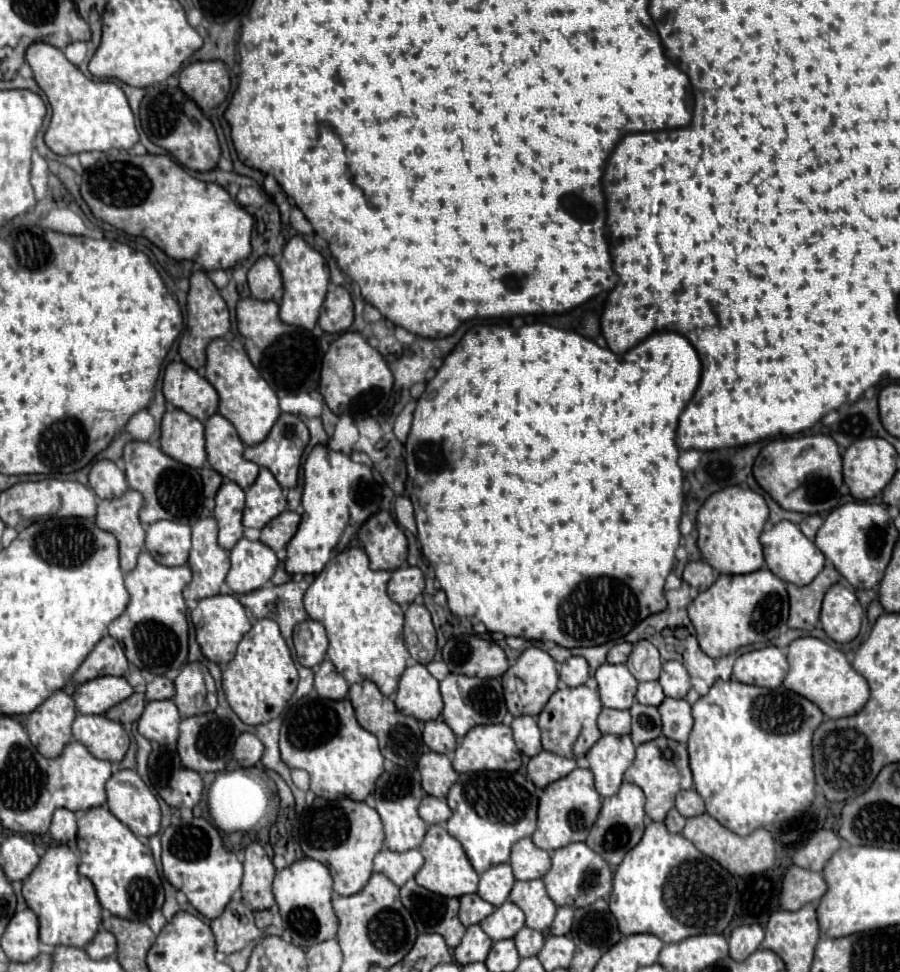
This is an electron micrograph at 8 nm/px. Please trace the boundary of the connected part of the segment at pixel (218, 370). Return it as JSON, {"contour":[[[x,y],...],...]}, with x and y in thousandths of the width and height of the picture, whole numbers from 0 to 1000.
{"contour":[[[238,349],[231,359],[231,373],[229,373],[229,390],[240,398],[244,417],[242,425],[249,427],[264,443],[271,458],[284,458],[296,452],[300,445],[304,433],[311,427],[309,408],[302,402],[302,398],[291,390],[291,386],[282,380],[278,373],[271,355],[264,349],[251,351],[251,349]]]}

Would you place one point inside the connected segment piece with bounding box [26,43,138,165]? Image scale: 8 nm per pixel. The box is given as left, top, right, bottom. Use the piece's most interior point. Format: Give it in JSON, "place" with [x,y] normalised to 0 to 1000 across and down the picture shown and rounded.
{"place":[97,118]}

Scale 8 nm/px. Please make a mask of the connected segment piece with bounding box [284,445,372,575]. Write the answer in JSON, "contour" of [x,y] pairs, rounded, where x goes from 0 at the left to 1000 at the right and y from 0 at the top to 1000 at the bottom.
{"contour":[[[353,458],[347,462],[338,476],[338,509],[336,509],[336,536],[324,552],[324,557],[318,561],[318,590],[322,592],[353,592],[360,581],[364,579],[369,565],[376,561],[376,555],[387,538],[387,520],[384,520],[384,503],[387,499],[393,499],[396,493],[382,495],[382,487],[413,487],[413,480],[393,476],[387,468],[367,464],[360,458]]]}

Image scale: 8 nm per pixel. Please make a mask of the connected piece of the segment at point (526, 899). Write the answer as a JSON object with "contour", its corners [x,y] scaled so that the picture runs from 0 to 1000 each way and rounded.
{"contour":[[[602,904],[573,906],[564,925],[582,937],[584,952],[589,956],[604,958],[607,954],[611,954],[611,950],[618,941],[618,931],[609,923]]]}

